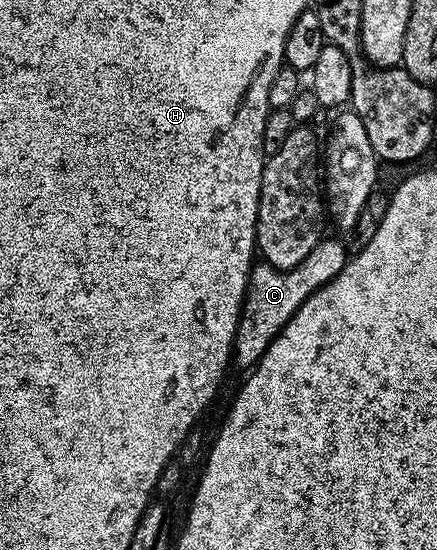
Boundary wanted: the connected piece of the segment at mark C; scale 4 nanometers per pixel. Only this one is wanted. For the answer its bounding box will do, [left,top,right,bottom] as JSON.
[232,237,349,369]

